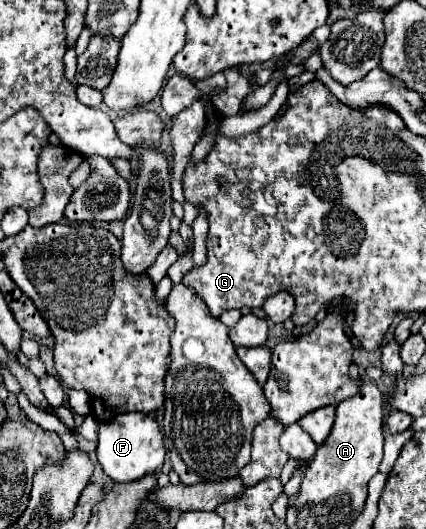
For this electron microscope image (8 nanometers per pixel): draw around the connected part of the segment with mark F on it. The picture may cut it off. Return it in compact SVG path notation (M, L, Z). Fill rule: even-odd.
M123 412L119 416L113 416L107 422L101 422L97 458L105 474L113 482L133 482L147 474L155 474L165 460L163 434L159 430L159 424L155 422L155 418L143 412Z

